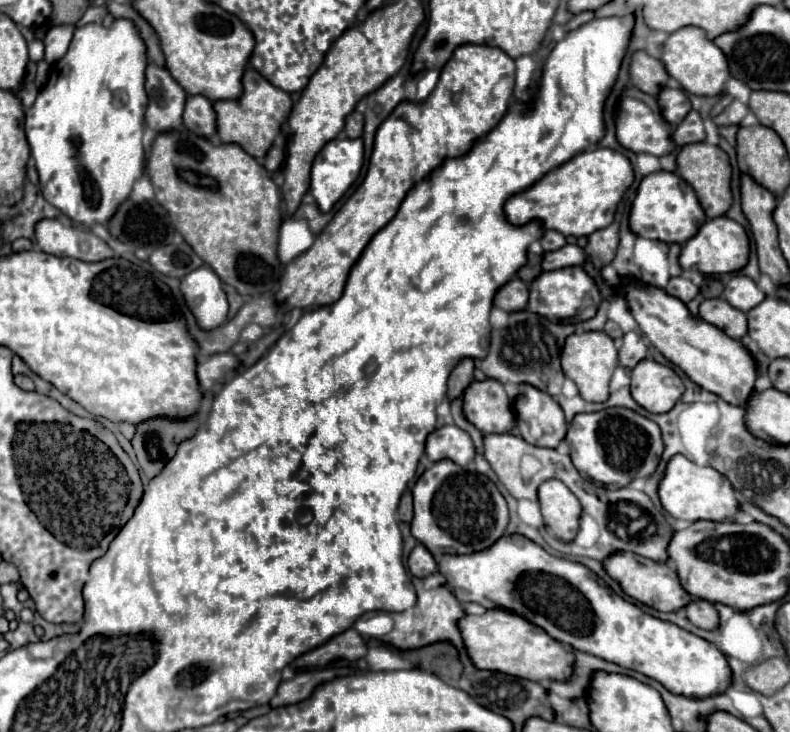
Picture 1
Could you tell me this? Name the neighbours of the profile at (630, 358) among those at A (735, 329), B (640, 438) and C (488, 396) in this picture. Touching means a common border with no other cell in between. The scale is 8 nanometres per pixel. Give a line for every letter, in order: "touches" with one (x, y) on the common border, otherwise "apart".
A: apart
B: apart
C: apart

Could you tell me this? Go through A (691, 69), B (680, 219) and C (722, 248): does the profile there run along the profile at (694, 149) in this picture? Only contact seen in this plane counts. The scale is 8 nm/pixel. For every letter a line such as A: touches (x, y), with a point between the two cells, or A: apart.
A: apart
B: touches (694, 192)
C: touches (716, 216)

